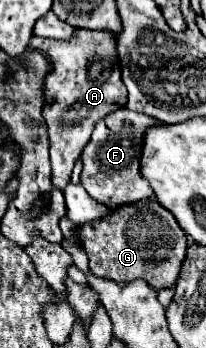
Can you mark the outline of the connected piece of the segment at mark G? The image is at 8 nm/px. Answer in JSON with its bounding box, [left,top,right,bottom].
[76,197,186,291]

